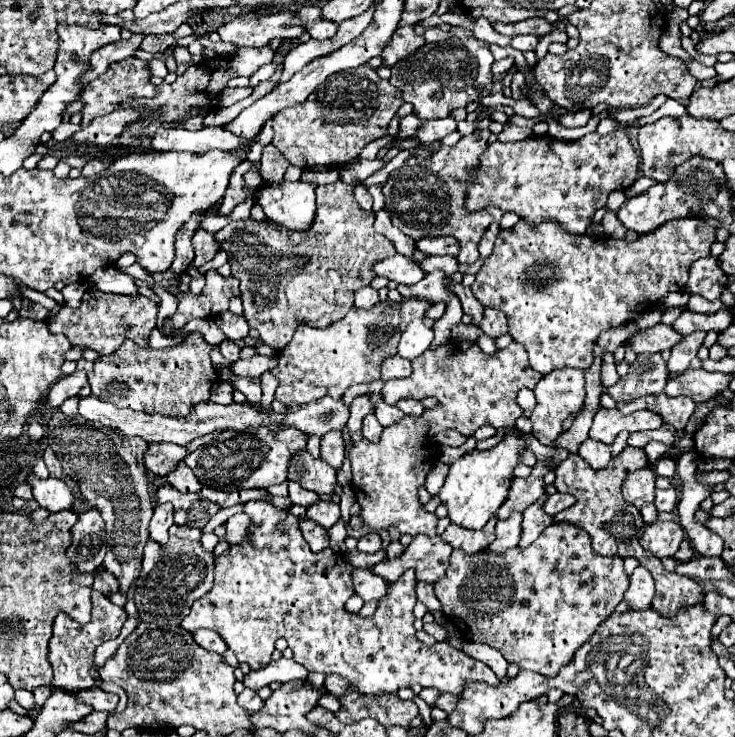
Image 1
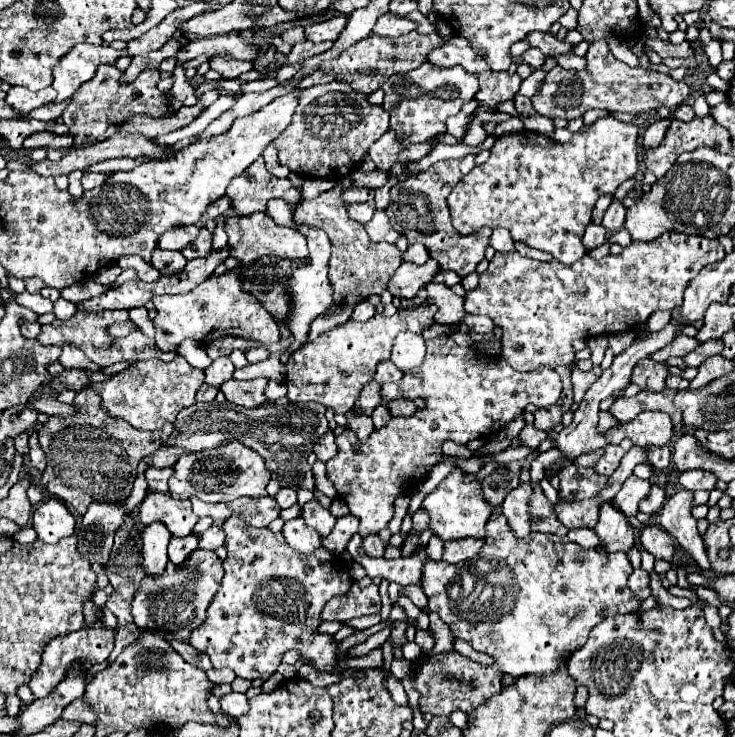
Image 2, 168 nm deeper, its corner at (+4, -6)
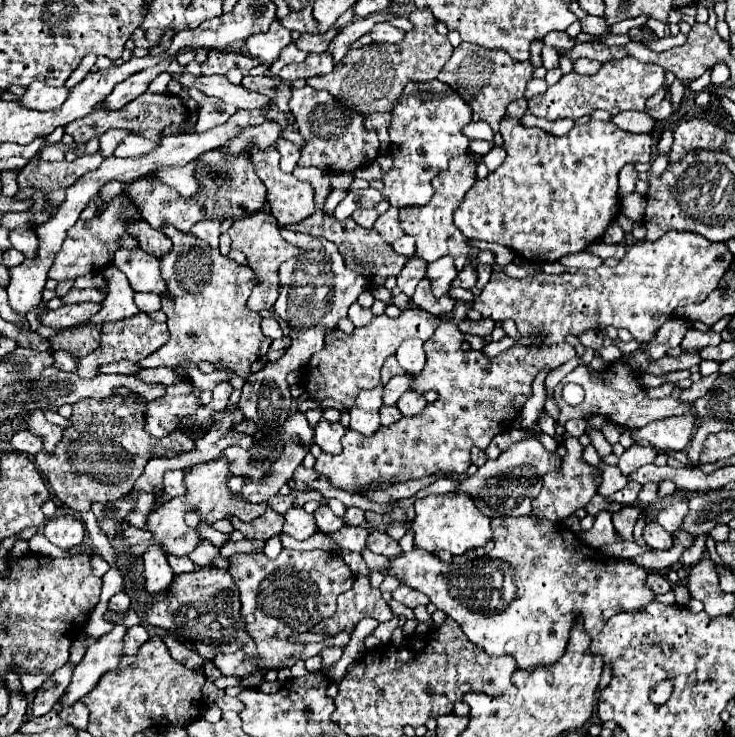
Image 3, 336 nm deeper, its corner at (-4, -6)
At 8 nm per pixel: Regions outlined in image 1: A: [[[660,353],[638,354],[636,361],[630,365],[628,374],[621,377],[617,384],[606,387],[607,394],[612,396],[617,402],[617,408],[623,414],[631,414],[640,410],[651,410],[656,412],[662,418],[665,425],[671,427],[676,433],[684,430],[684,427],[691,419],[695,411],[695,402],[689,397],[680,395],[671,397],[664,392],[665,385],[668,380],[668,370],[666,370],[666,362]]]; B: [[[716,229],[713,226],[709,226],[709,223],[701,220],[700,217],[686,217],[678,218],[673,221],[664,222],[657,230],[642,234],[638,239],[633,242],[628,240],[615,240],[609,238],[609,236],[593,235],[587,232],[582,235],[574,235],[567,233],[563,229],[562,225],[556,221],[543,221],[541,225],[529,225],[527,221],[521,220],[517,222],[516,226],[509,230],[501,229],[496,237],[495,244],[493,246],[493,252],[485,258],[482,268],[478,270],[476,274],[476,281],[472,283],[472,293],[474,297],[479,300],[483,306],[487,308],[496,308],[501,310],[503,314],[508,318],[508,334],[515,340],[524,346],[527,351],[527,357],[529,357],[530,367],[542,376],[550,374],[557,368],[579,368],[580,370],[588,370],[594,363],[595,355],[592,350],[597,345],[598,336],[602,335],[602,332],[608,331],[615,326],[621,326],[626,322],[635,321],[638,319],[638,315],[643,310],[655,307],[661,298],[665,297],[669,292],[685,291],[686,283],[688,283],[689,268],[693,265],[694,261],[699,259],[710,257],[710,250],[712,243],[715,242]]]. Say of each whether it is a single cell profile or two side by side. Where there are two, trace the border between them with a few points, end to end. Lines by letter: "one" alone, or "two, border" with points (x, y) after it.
A: two, border (663, 391), (657, 394), (638, 397), (632, 401), (617, 402)
B: one

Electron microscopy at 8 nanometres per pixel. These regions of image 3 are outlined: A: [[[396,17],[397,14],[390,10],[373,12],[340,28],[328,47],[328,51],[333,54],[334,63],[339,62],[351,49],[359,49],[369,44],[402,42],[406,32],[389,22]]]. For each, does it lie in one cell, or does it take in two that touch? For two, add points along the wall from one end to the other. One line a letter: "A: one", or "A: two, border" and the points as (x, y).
A: two, border (388, 21), (384, 20), (376, 23), (356, 39), (350, 45), (351, 48)

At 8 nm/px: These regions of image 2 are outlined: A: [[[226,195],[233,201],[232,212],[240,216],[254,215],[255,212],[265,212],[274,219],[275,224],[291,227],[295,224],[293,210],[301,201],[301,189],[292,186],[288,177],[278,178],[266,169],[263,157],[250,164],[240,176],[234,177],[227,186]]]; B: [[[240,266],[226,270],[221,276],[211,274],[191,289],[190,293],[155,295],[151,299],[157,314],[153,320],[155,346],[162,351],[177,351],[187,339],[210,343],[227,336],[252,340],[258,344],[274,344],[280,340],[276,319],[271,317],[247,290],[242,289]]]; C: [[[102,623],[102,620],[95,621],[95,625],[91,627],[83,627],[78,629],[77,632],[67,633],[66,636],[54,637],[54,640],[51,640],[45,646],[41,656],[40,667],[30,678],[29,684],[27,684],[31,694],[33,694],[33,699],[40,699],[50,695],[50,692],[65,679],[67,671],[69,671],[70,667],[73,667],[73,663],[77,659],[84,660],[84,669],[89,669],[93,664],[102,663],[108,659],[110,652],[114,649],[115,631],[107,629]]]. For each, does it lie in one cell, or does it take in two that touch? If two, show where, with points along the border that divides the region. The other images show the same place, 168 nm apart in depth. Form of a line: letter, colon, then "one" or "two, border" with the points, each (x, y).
A: two, border (293, 209), (282, 199), (273, 198), (266, 204), (266, 212)
B: one
C: one

